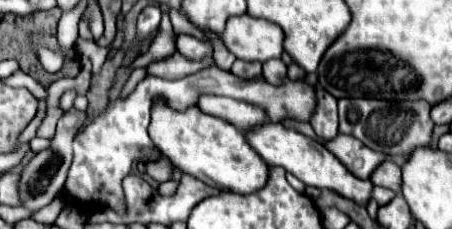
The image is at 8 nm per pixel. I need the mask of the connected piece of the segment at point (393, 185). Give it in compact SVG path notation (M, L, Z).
M381 163L381 167L377 167L377 171L373 171L371 175L373 185L381 185L387 187L395 193L401 193L401 167L397 167L395 163Z

